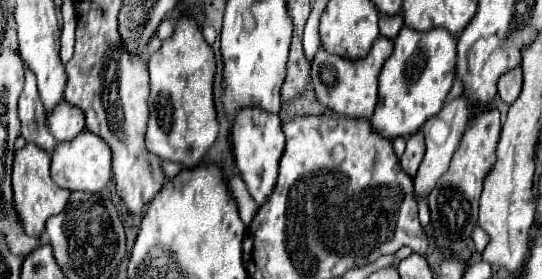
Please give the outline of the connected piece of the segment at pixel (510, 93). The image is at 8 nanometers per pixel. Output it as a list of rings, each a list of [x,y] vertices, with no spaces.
[[[516,66],[514,70],[506,72],[500,80],[498,80],[498,96],[504,104],[512,104],[522,88],[522,70],[520,66]]]

